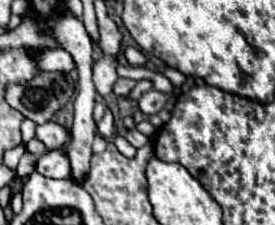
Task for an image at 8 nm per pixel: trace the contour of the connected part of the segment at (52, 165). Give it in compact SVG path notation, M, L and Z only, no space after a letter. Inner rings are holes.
M48 151L38 159L36 171L46 177L66 179L66 177L70 177L72 169L70 169L70 159L64 151Z

